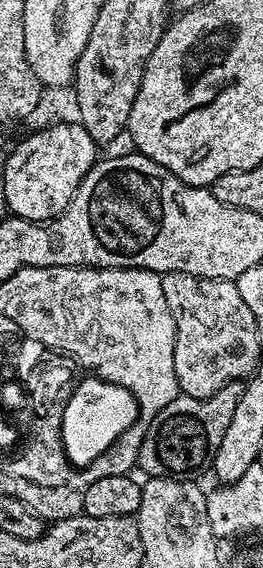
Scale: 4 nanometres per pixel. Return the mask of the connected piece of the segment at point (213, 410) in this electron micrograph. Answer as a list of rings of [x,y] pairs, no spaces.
[[[229,382],[207,399],[193,399],[182,394],[174,398],[172,404],[160,408],[140,444],[137,469],[152,478],[194,476],[197,470],[205,466],[207,469],[213,463],[224,432],[235,414],[242,390],[242,382]]]

